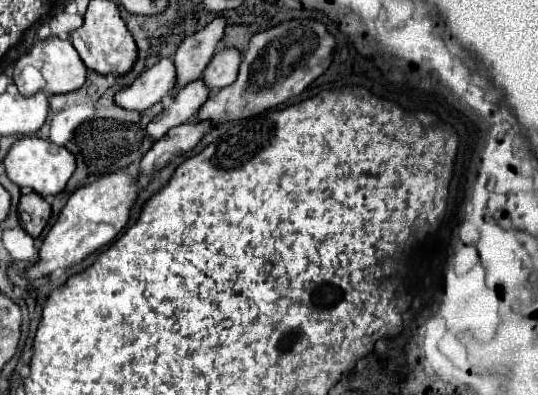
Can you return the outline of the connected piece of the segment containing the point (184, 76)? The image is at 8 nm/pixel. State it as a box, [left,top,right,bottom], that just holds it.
[170,18,226,98]

